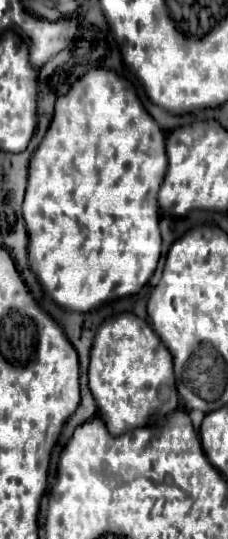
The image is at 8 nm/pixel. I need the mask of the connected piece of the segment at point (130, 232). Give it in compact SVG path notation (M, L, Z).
M93 68L83 78L79 78L79 82L75 82L75 86L71 86L71 90L65 96L57 98L53 122L51 122L43 142L39 144L35 154L31 156L29 182L27 182L27 192L25 192L25 200L23 200L23 218L25 218L25 224L27 224L27 232L29 232L29 250L27 250L29 266L35 272L35 276L39 278L43 290L61 308L67 308L67 310L73 310L73 312L89 312L89 310L97 308L99 304L103 304L107 300L133 296L149 282L149 278L153 276L153 272L157 268L159 252L161 252L157 192L159 192L165 170L167 170L165 134L157 126L157 122L147 114L147 110L143 108L141 100L135 94L135 88L133 88L133 84L129 80L117 76L111 70Z

